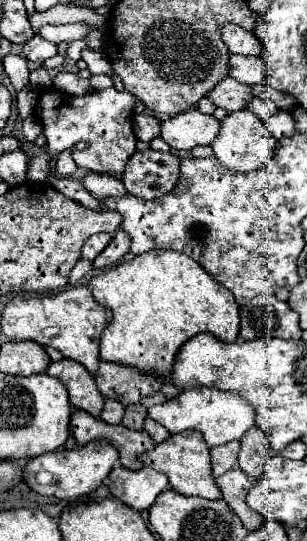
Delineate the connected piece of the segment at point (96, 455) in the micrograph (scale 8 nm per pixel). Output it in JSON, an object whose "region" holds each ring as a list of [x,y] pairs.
{"region":[[[91,442],[85,446],[77,446],[73,450],[55,450],[29,460],[29,464],[23,470],[23,478],[29,484],[29,488],[37,494],[55,496],[59,500],[71,500],[97,490],[113,470],[117,460],[119,454],[115,446],[111,446],[109,442]]]}

